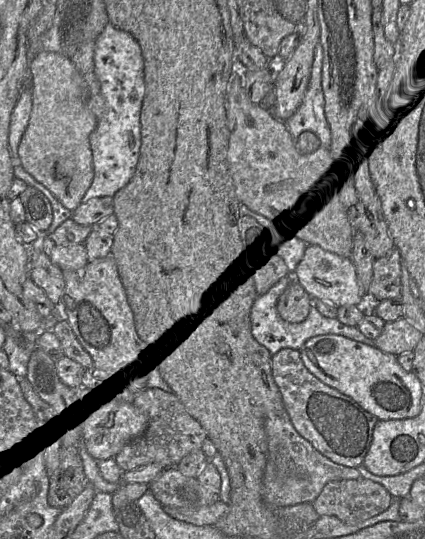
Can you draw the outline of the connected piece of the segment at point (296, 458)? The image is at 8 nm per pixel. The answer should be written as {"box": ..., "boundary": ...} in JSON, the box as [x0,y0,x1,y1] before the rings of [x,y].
{"box":[263,407,360,507],"boundary":[[[285,407],[282,411],[268,411],[265,419],[268,442],[268,459],[263,477],[263,498],[274,507],[311,503],[327,483],[337,480],[360,479],[357,468],[346,467],[331,461],[302,437],[291,422]]]}

